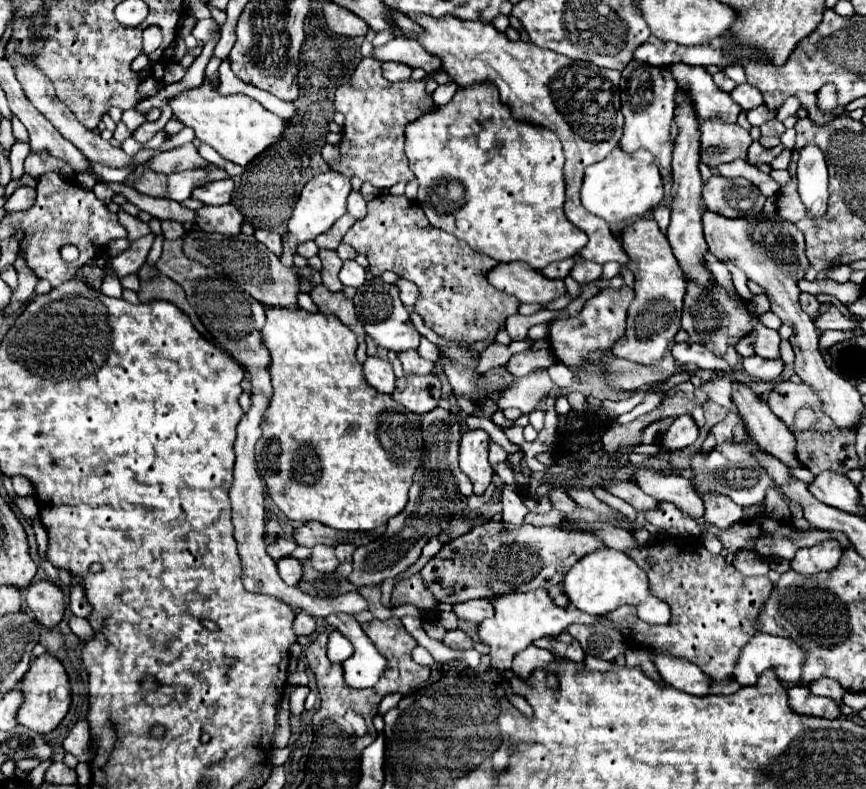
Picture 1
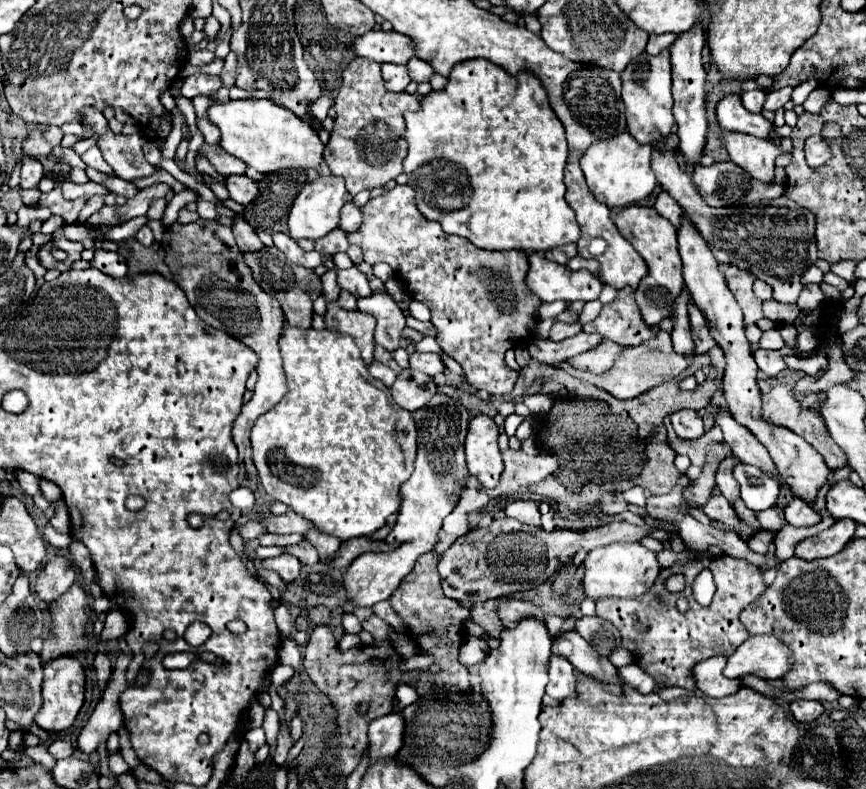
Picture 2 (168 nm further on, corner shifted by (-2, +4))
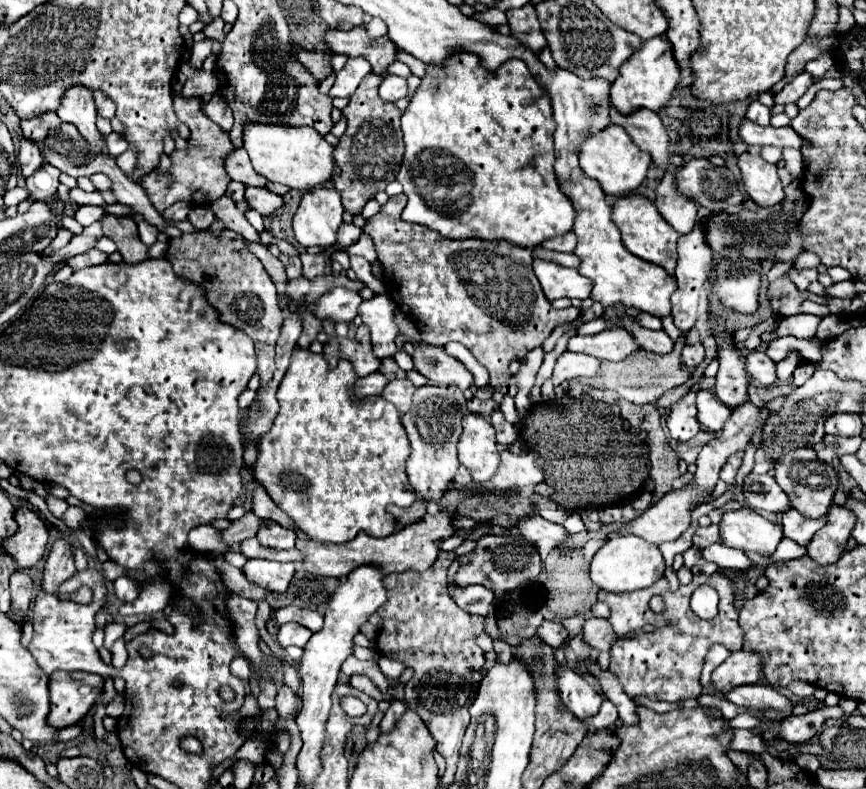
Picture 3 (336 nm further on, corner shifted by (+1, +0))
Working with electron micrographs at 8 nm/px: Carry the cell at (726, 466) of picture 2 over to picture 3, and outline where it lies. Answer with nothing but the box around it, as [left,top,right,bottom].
[720,452,744,484]

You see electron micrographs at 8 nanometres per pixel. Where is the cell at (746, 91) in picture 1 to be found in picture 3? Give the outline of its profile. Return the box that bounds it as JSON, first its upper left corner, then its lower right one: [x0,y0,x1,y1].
[746,100,770,126]

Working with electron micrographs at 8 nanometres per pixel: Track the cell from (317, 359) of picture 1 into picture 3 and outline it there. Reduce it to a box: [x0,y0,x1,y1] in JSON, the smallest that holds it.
[252,348,416,544]

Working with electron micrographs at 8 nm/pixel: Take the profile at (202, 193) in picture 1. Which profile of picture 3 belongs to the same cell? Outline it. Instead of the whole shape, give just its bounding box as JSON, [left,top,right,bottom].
[246,186,284,216]

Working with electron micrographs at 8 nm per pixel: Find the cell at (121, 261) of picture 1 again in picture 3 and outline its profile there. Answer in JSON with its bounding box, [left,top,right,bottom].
[138,220,158,246]

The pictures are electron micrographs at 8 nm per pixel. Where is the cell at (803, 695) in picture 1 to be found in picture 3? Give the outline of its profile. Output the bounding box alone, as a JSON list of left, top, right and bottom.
[778,706,832,744]

